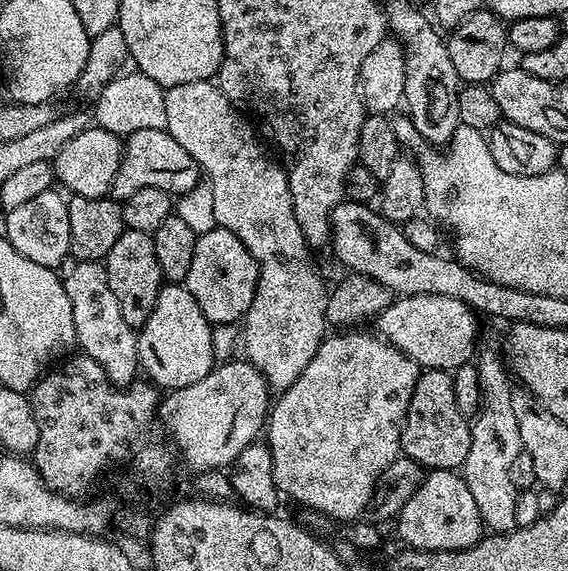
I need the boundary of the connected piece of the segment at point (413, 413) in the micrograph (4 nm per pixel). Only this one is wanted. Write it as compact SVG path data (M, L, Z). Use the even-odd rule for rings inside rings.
M423 369L414 385L402 425L402 454L416 460L423 468L457 471L468 456L469 443L470 422L467 415L456 408L451 371Z

